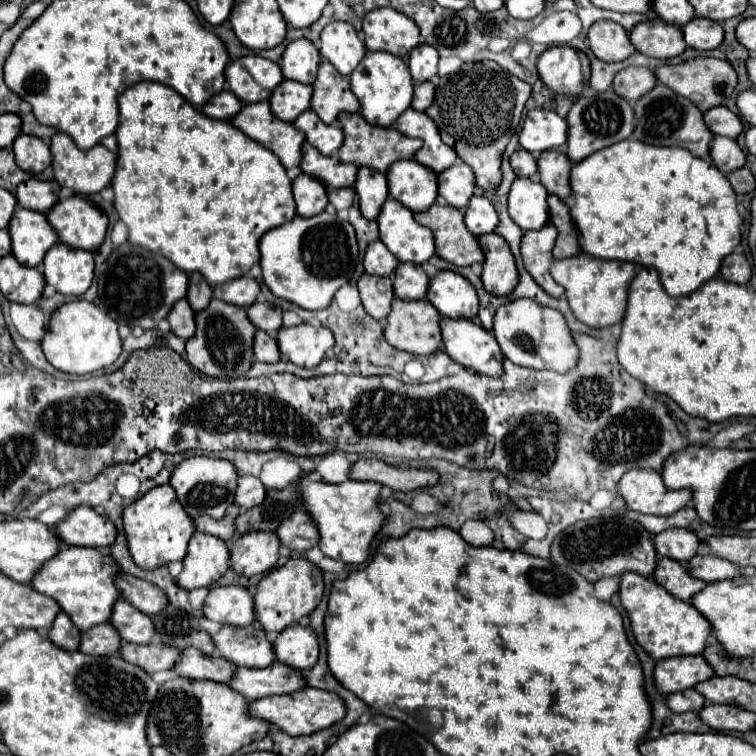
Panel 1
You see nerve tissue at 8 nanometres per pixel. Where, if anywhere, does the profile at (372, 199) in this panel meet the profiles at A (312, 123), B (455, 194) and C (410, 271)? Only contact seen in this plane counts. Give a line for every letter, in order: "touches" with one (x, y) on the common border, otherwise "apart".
A: apart
B: apart
C: apart

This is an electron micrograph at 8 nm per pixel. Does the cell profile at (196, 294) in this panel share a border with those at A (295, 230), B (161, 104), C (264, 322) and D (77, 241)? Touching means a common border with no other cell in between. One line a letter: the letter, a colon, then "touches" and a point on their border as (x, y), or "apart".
A: apart
B: touches (202, 277)
C: apart
D: apart

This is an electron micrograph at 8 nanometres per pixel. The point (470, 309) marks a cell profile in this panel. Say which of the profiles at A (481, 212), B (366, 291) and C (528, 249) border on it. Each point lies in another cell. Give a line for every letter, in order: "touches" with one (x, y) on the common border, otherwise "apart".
A: apart
B: apart
C: apart

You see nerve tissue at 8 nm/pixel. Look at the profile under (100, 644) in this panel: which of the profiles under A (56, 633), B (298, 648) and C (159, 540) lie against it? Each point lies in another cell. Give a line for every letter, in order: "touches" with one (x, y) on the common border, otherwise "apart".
A: touches (79, 641)
B: apart
C: apart

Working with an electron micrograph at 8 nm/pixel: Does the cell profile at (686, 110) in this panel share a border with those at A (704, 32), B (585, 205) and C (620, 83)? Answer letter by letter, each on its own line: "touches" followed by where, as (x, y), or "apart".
A: apart
B: touches (671, 146)
C: touches (645, 93)

